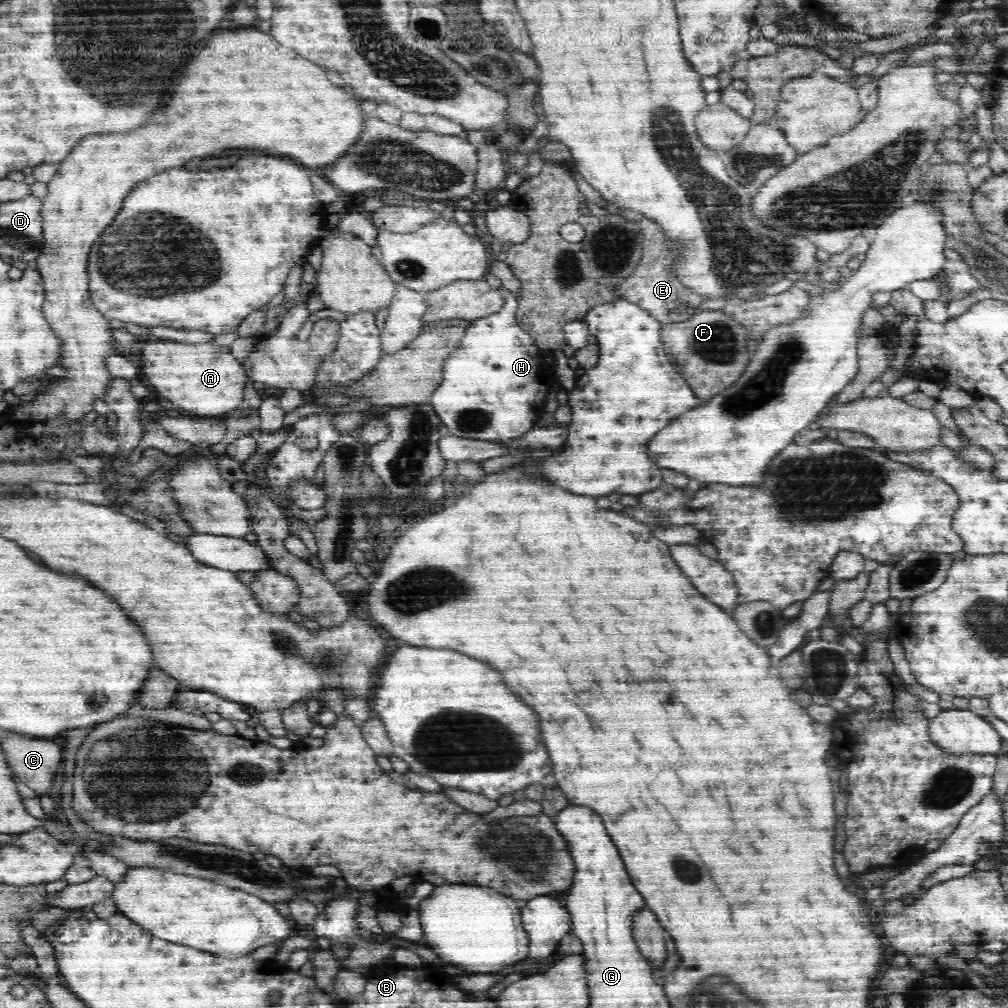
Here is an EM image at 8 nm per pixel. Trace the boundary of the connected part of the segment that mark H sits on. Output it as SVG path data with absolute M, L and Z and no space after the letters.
M512 293L506 294L504 304L498 308L496 312L488 313L486 316L478 317L470 322L469 326L465 328L459 344L456 345L458 348L454 348L452 352L448 352L448 356L444 356L444 360L442 360L442 370L440 370L442 378L440 378L438 386L436 386L434 392L430 394L427 401L435 408L435 411L441 418L441 422L449 429L449 433L454 436L477 437L480 440L510 440L512 436L518 436L520 432L526 432L526 428L532 426L538 413L543 409L546 403L548 386L542 379L542 363L545 356L542 354L542 350L535 345L535 341L529 332L522 330L518 326L518 323L516 323L516 306L518 306L518 303L515 302L514 295L512 295Z

